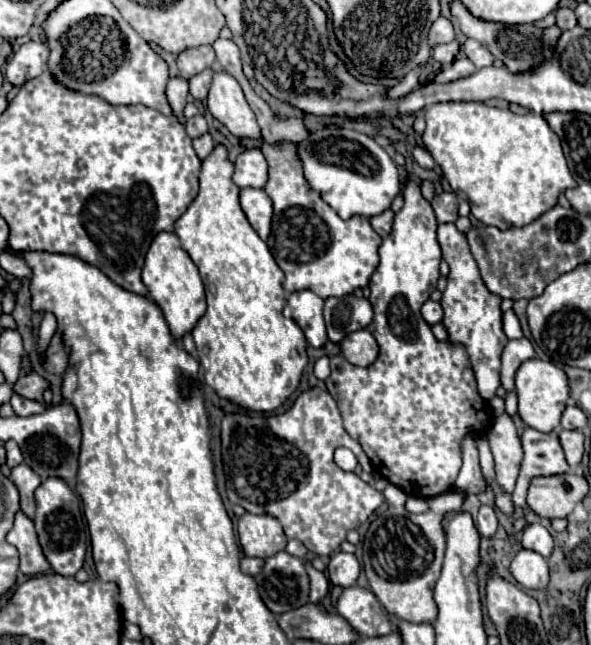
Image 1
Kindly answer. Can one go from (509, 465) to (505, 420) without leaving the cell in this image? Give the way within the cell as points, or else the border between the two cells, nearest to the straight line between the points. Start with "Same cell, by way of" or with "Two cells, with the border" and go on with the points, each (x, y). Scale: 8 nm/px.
Same cell, by way of (510, 443)

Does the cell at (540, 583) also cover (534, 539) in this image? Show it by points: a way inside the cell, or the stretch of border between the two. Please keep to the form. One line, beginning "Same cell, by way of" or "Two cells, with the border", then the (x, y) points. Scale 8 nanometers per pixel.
Two cells, with the border (520, 547), (530, 549), (531, 551), (535, 551), (535, 553), (539, 553), (539, 555), (542, 555), (543, 557), (545, 557), (545, 559), (547, 559)

